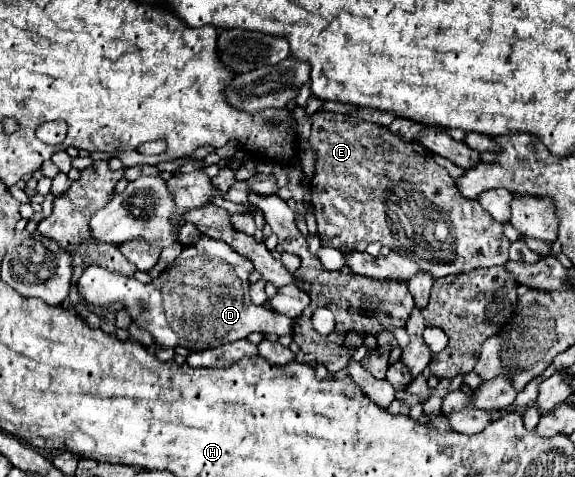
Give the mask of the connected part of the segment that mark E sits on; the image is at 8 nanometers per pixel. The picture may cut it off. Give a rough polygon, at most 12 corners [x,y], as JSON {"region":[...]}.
{"region":[[312,113],[324,247],[432,277],[510,241],[420,143]]}

